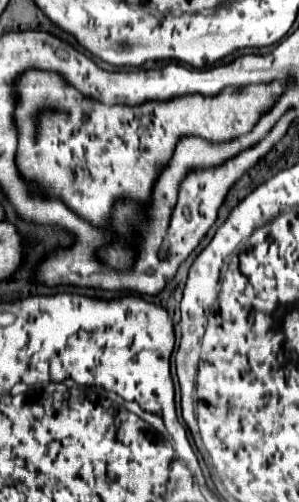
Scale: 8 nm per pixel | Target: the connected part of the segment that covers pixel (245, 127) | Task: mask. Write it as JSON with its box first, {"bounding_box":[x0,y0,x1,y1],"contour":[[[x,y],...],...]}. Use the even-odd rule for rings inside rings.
{"bounding_box":[17,83,283,227],"contour":[[[269,83],[269,85],[251,85],[247,89],[225,89],[223,93],[219,93],[217,97],[201,97],[201,95],[185,95],[185,97],[177,97],[177,99],[171,99],[171,101],[151,101],[151,103],[143,103],[143,105],[137,105],[133,107],[133,117],[95,117],[91,119],[89,115],[69,115],[69,113],[63,113],[63,111],[43,111],[37,115],[37,123],[39,123],[39,135],[35,135],[35,145],[27,145],[27,141],[21,141],[19,143],[19,155],[17,155],[17,165],[21,169],[21,175],[27,179],[27,181],[35,181],[39,187],[41,187],[41,193],[43,195],[53,195],[53,197],[59,197],[65,205],[69,205],[79,217],[87,219],[91,225],[95,227],[107,227],[109,223],[109,217],[111,217],[111,211],[113,211],[113,203],[117,199],[137,199],[137,201],[147,201],[149,195],[151,195],[151,189],[153,189],[153,183],[161,171],[161,167],[171,159],[171,153],[175,149],[175,143],[179,141],[181,135],[199,135],[199,137],[205,137],[209,141],[227,141],[231,137],[237,137],[237,135],[243,135],[243,133],[249,133],[251,127],[257,123],[259,115],[263,115],[265,111],[269,111],[275,103],[275,99],[283,93],[283,83]]]}

